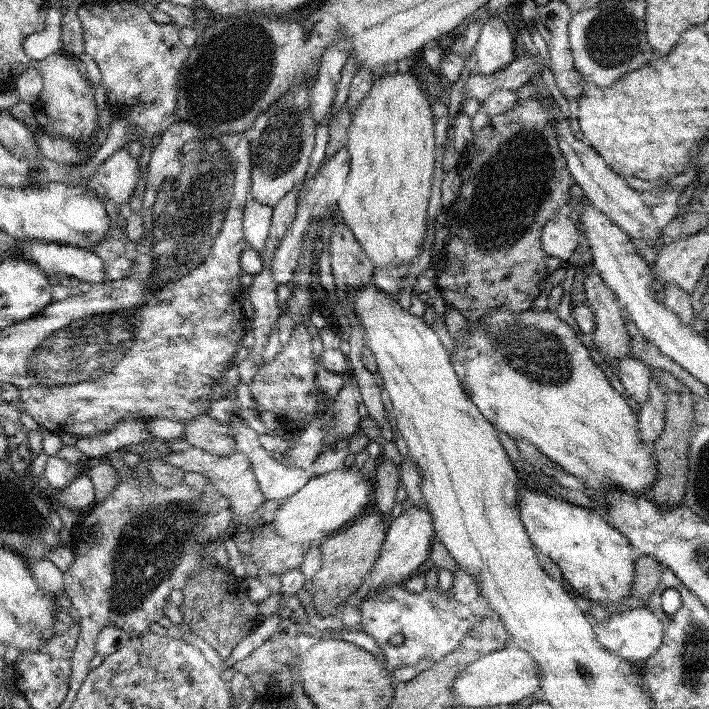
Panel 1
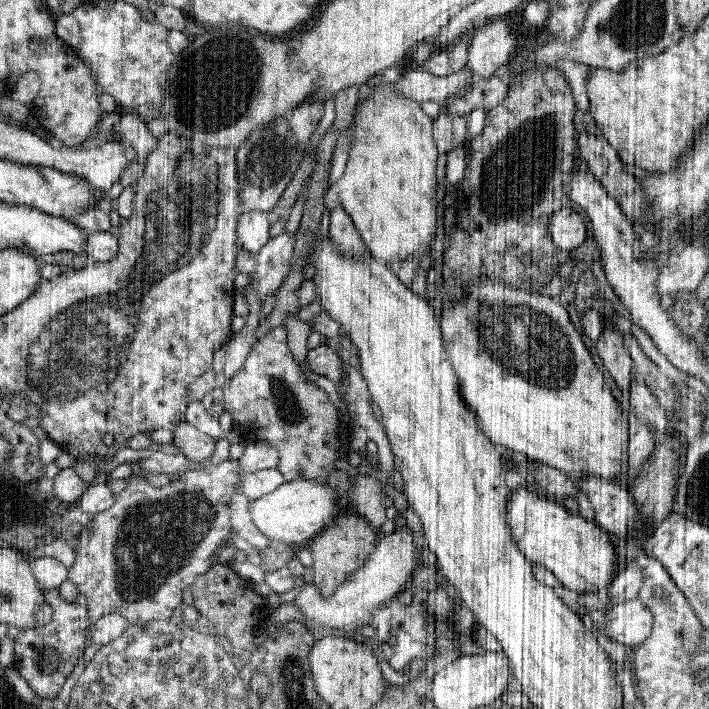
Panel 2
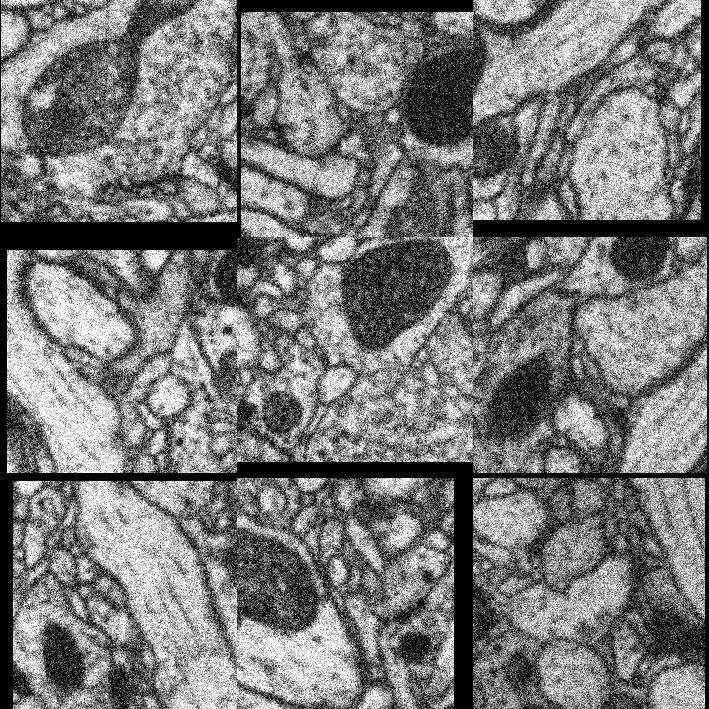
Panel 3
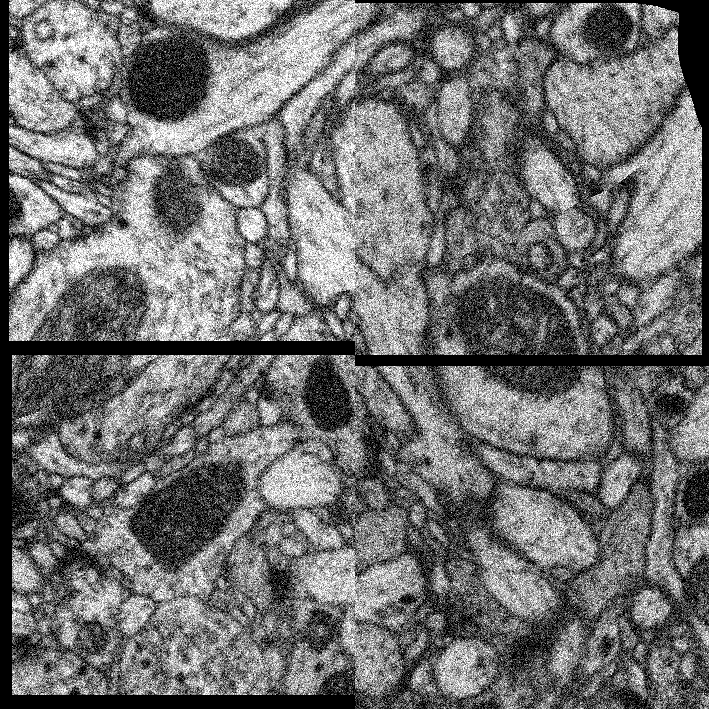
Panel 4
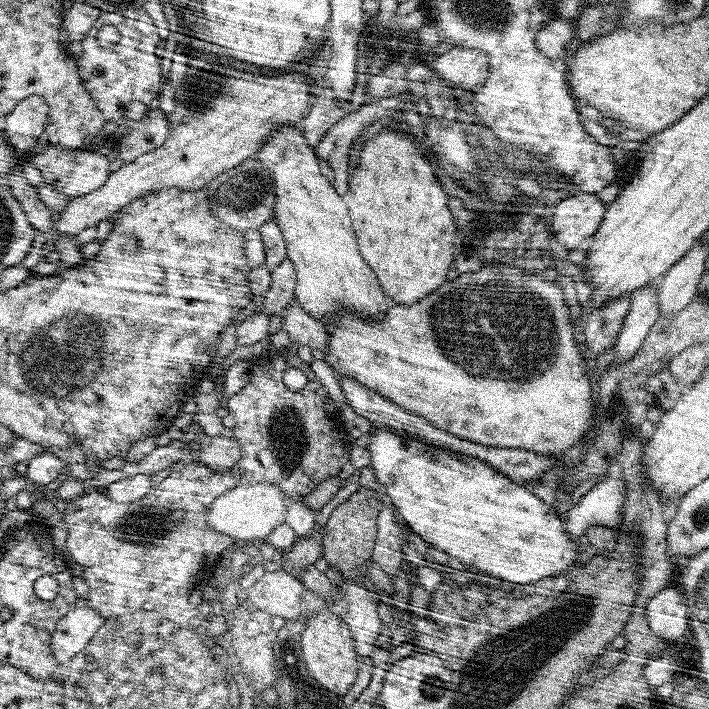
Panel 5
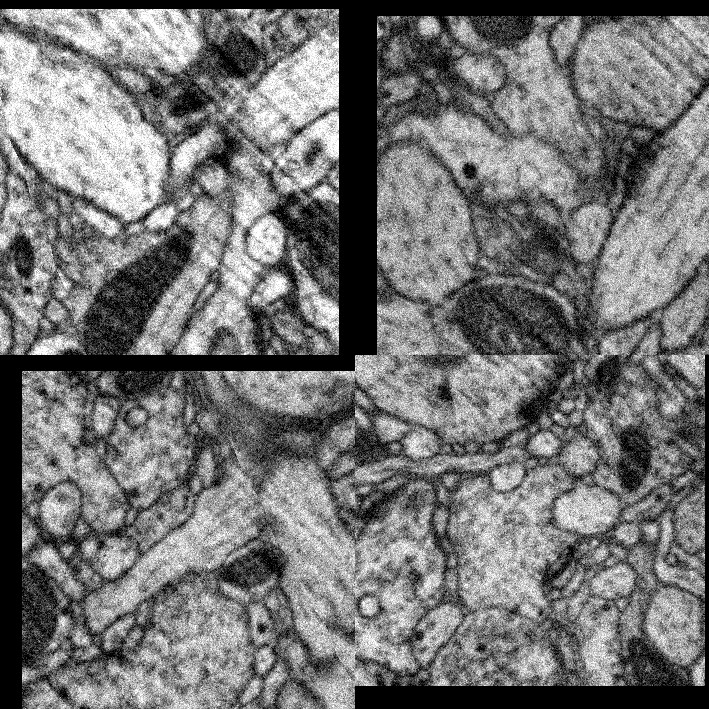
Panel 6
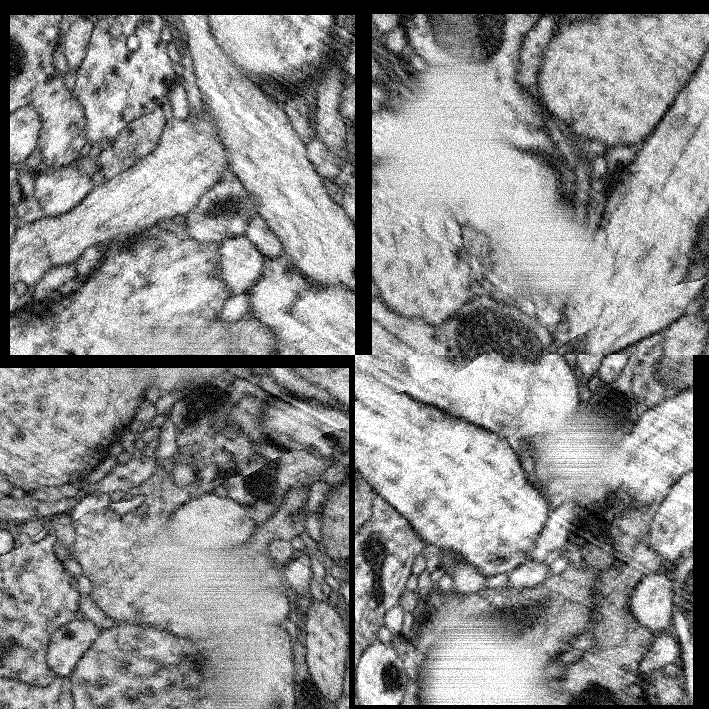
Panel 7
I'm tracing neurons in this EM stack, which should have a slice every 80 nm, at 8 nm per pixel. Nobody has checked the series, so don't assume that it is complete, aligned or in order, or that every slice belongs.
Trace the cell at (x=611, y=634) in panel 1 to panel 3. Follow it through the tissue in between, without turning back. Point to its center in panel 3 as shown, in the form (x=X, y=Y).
(x=169, y=398)

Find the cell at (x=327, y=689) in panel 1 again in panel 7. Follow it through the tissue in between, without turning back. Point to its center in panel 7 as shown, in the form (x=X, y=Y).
(x=327, y=641)

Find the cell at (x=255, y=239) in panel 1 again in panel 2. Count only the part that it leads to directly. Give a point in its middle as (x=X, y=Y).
(x=253, y=231)

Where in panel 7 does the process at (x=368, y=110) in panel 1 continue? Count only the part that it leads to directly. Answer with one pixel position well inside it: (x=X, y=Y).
(x=416, y=247)

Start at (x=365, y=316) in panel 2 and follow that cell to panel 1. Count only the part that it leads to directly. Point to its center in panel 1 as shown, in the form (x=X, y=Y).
(x=467, y=481)

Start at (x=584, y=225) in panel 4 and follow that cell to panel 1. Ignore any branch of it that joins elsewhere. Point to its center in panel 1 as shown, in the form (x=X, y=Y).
(x=560, y=237)

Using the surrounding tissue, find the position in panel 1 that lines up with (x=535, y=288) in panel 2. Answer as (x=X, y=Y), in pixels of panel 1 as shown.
(x=528, y=298)

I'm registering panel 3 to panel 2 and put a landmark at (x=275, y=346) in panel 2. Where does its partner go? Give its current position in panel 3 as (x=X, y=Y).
(x=51, y=590)

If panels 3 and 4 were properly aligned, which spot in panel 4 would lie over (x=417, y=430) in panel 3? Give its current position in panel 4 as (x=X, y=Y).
(x=217, y=659)

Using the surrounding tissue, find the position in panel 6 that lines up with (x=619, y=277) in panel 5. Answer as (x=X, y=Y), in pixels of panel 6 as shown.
(x=630, y=297)

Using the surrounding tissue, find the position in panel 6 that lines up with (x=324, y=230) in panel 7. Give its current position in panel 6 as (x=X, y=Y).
(x=323, y=562)

